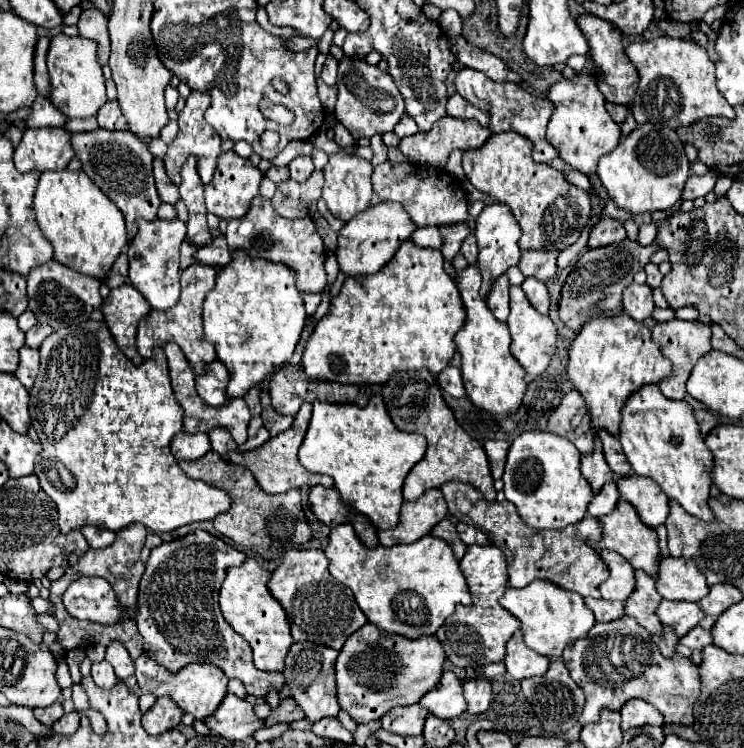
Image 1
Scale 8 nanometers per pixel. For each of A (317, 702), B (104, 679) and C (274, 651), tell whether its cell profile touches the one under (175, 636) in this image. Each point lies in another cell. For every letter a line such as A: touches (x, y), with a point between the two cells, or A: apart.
A: touches (284, 677)
B: apart
C: touches (234, 629)

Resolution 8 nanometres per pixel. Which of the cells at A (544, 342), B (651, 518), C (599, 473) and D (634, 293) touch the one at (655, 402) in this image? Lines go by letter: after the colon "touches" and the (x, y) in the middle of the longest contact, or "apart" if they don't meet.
A: apart
B: touches (655, 482)
C: apart
D: apart

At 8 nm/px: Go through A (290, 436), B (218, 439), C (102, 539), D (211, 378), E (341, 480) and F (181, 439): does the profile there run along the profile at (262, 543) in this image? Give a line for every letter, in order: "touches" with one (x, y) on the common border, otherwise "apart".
A: touches (256, 480)
B: touches (218, 455)
C: apart
D: apart
E: apart
F: touches (194, 459)

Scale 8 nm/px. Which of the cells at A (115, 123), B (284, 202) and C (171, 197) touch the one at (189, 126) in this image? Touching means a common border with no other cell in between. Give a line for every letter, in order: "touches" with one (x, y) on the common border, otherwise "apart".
A: apart
B: apart
C: touches (167, 175)

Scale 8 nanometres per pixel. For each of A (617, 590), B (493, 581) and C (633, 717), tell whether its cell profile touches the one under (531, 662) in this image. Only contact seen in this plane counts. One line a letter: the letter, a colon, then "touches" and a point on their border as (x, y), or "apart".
A: apart
B: touches (506, 643)
C: apart

